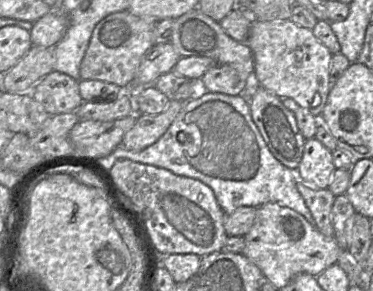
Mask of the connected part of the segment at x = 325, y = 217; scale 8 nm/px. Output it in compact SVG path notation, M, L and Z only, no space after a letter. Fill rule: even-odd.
M301 179L297 180L297 189L310 209L319 231L328 237L334 237L332 206L336 196L328 188L315 188Z

